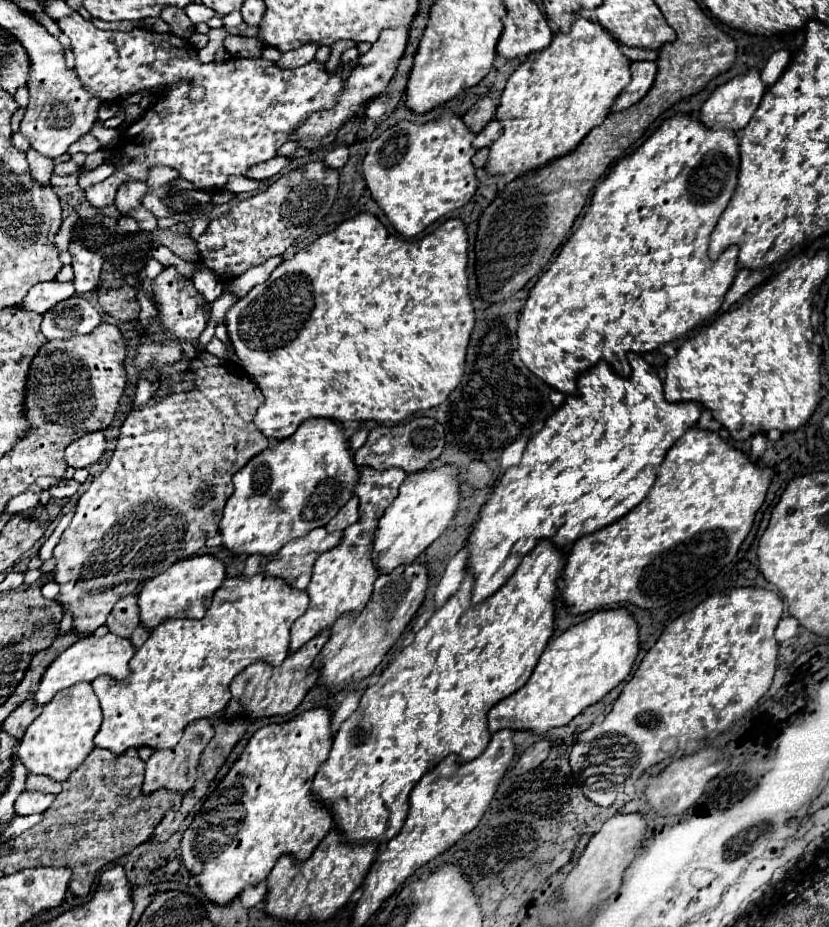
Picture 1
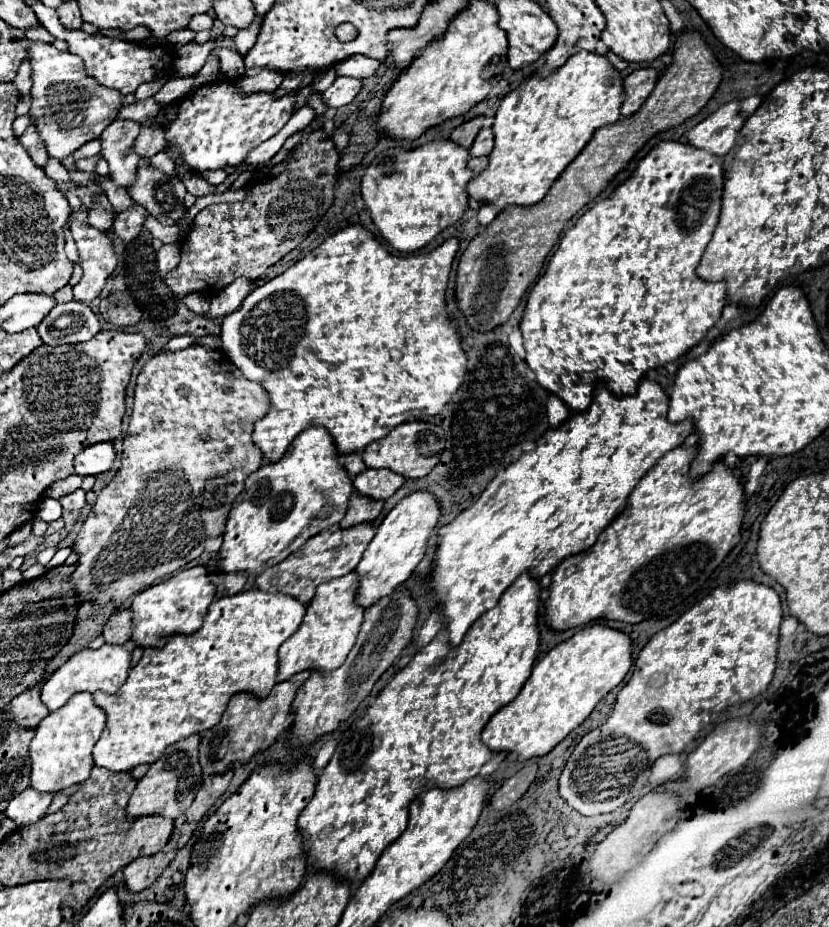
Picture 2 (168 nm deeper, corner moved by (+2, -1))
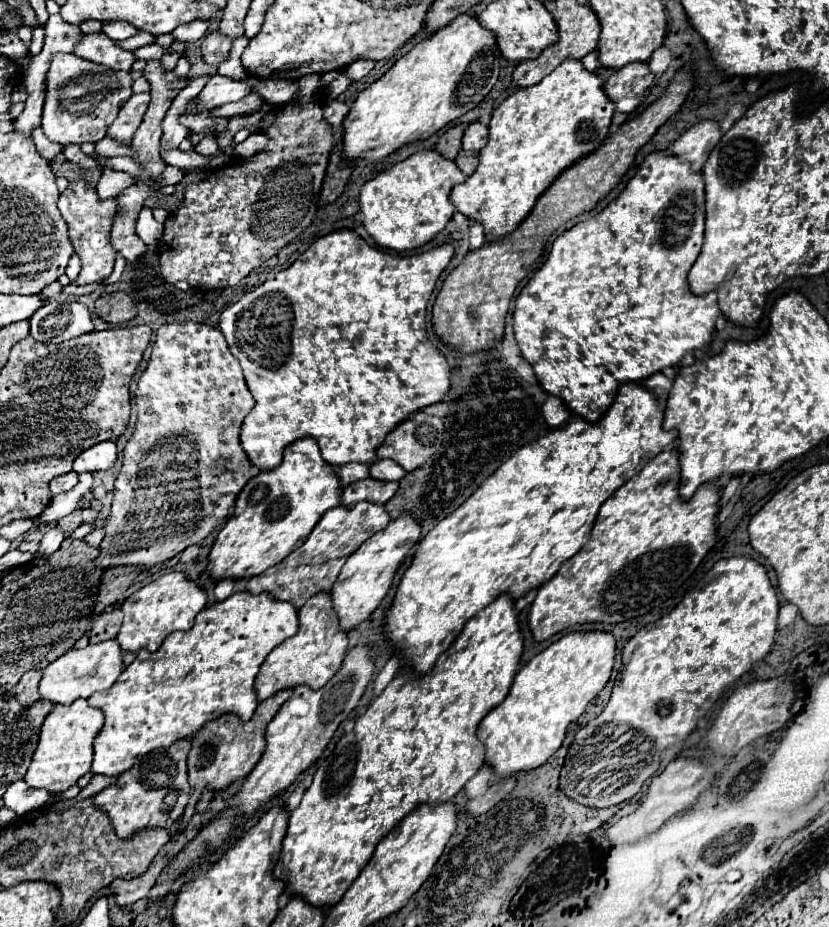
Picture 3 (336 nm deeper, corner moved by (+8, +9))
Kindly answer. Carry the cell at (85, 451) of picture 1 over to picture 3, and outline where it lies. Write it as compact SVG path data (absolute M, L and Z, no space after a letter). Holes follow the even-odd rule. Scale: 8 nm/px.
M98 442L84 450L74 460L74 472L96 472L96 470L108 470L116 462L116 444L110 442Z

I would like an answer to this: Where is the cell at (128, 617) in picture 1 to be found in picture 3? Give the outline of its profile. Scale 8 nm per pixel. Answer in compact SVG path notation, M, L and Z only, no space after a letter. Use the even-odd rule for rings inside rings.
M114 608L112 612L102 612L94 622L90 630L90 642L104 642L110 638L116 638L118 630L122 626L122 610Z

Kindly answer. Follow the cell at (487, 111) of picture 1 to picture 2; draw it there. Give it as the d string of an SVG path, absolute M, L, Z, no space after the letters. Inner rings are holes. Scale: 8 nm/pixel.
M482 116L474 118L474 120L470 120L470 122L464 122L462 126L458 126L458 128L450 134L450 140L454 140L456 144L460 144L462 148L470 148L472 142L474 142L474 138L476 138L476 134L480 132L480 128L482 128L484 124L486 124L486 122L484 122Z

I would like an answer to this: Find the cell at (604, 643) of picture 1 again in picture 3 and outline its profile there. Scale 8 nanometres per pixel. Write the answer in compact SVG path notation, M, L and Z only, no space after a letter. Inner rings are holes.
M590 630L568 632L546 650L536 654L530 662L526 662L516 674L504 702L490 710L478 726L478 740L486 746L486 762L494 768L494 772L506 778L520 770L532 770L536 766L542 766L560 748L570 722L574 722L586 710L588 702L606 686L614 668L614 660L616 638L604 630Z

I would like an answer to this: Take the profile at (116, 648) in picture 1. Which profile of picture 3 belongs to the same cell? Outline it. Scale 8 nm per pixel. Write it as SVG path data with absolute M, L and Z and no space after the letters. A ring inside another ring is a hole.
M116 640L88 644L82 650L70 648L66 654L62 654L58 660L50 662L44 668L44 676L40 680L38 690L44 700L50 700L54 704L70 704L76 698L90 698L94 692L108 690L116 682L122 670L124 670L122 648Z

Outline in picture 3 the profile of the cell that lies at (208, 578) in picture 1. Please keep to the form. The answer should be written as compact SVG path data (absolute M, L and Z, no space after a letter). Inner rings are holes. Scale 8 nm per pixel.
M168 572L150 584L136 590L122 602L124 622L116 636L122 650L138 652L142 648L154 652L162 644L162 640L176 630L190 630L194 626L194 618L198 610L206 606L206 590L194 584L184 572Z

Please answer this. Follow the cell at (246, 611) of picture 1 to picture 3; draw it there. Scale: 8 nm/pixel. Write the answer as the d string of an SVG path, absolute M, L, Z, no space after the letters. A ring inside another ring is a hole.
M236 592L222 602L214 602L198 612L196 624L186 632L172 632L156 652L140 650L136 660L118 676L106 694L92 694L88 702L100 708L106 716L102 730L94 738L94 762L92 774L120 776L156 748L166 748L178 738L188 738L204 722L222 714L238 714L242 720L250 720L256 706L256 676L266 656L286 638L298 632L298 614L292 602L276 600L272 594L262 592L258 596L250 592Z

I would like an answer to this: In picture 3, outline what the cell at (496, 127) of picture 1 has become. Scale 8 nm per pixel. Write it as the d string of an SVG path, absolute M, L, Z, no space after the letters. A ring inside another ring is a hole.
M472 122L466 132L464 132L464 140L462 140L462 150L482 150L488 142L488 128L480 122Z

